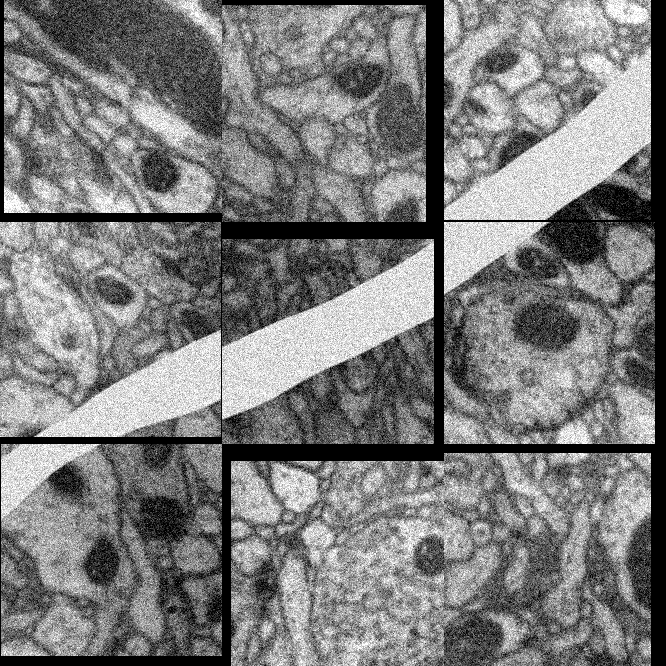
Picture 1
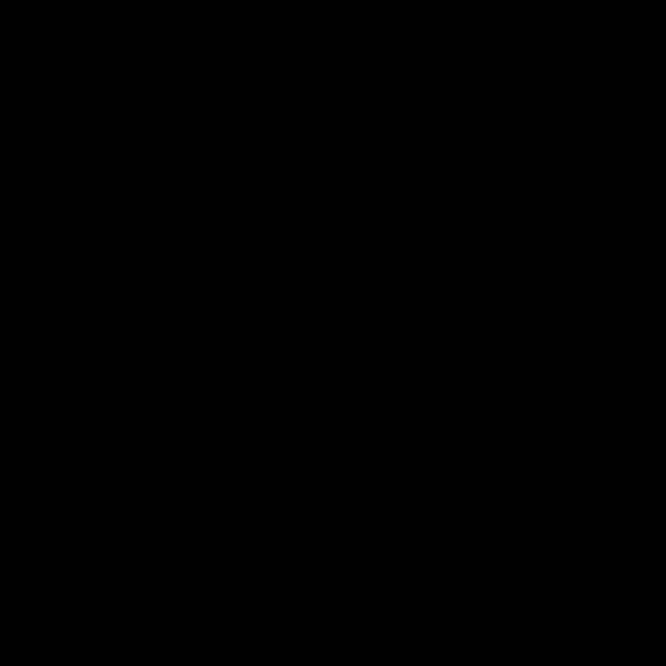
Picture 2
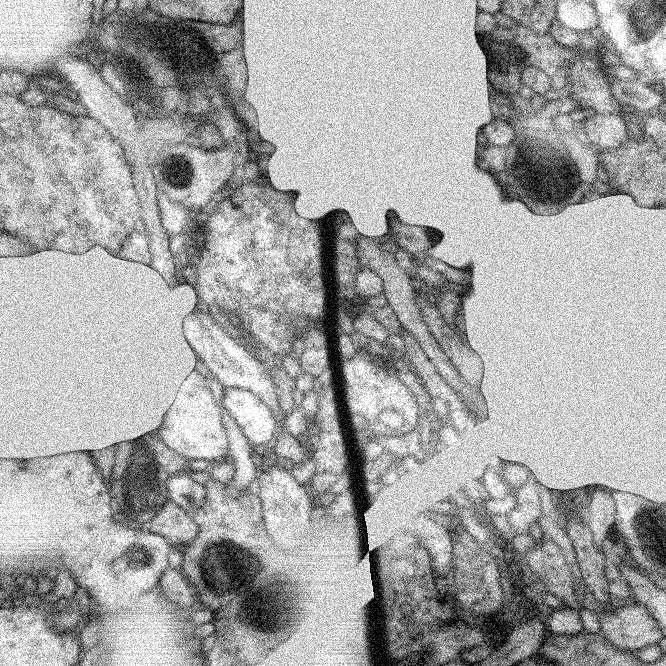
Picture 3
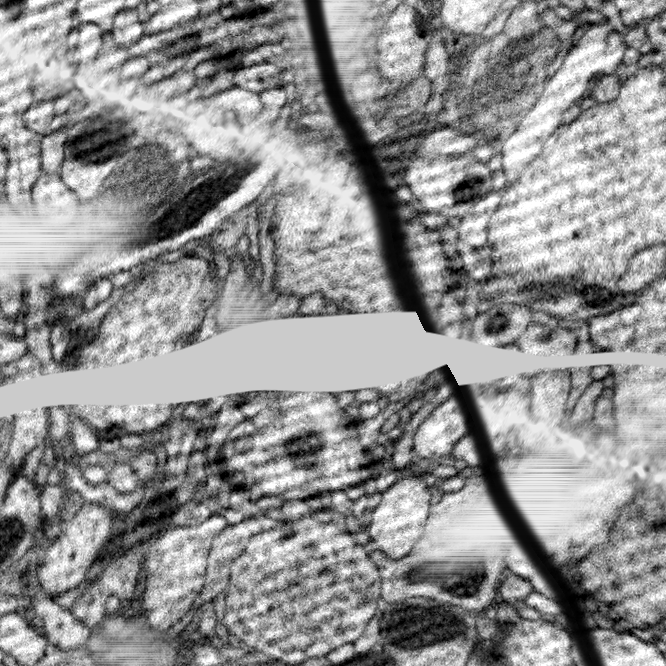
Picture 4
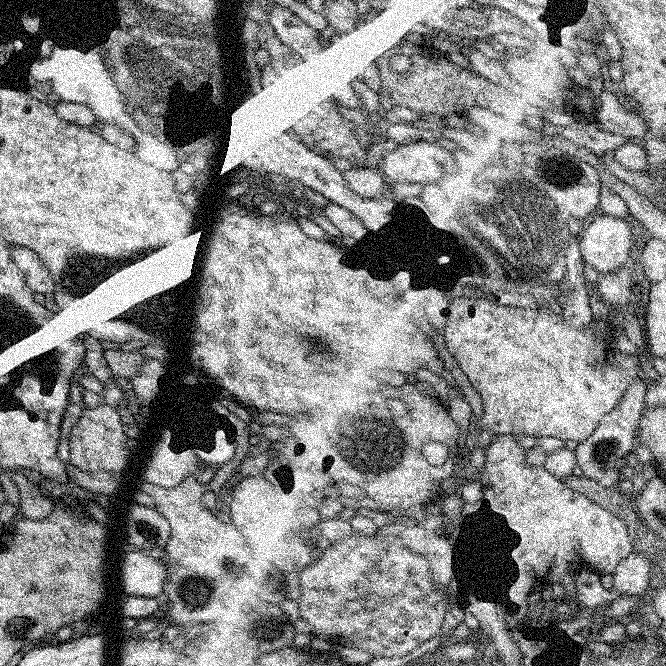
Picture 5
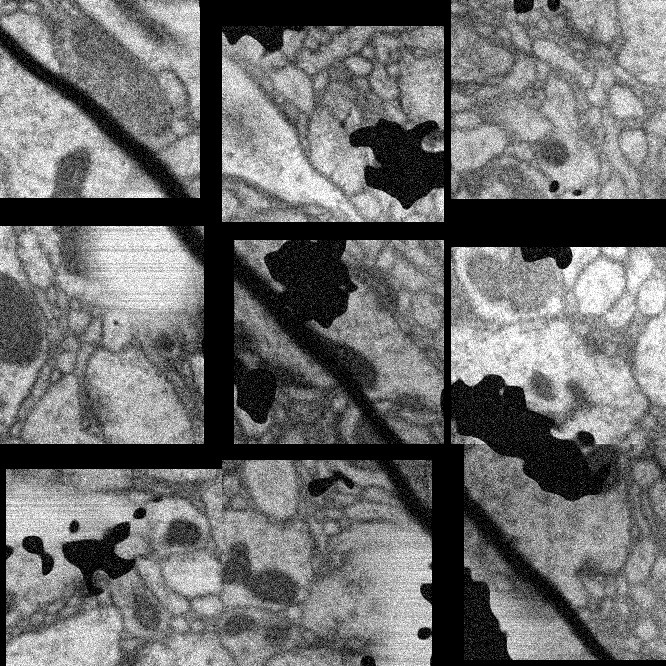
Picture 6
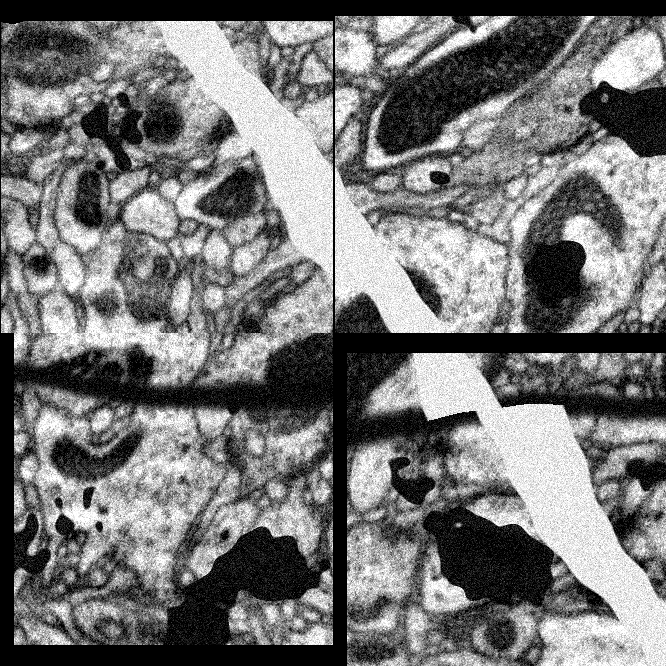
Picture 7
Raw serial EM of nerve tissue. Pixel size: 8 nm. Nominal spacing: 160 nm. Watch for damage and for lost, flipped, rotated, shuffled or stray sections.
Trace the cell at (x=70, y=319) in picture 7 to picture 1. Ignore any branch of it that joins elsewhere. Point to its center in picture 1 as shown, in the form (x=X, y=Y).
(x=630, y=253)

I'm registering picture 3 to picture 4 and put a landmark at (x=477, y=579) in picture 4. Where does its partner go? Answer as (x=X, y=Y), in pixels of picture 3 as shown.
(x=212, y=571)

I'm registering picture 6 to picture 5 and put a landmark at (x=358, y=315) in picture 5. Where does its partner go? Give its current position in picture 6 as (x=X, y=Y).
(x=363, y=324)

